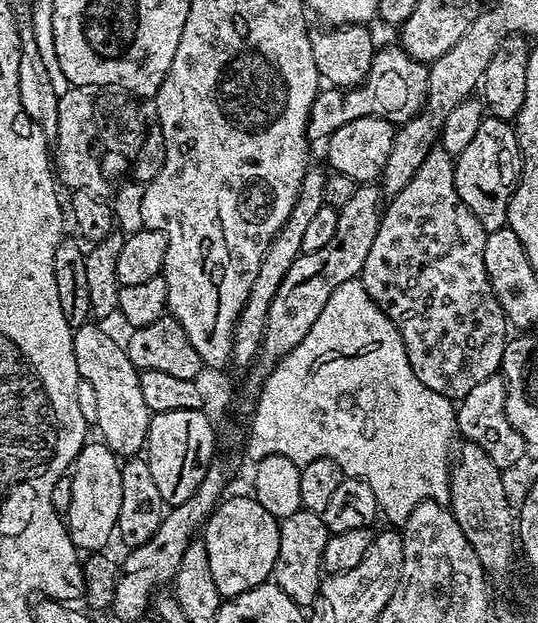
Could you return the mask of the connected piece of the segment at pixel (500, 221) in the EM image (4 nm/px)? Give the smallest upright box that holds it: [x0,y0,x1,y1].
[453,116,521,231]

